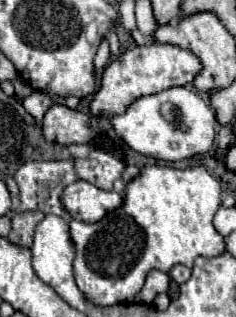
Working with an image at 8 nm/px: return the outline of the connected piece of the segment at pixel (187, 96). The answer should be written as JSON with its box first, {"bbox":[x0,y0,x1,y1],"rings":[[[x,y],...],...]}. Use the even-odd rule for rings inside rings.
{"bbox":[112,87,216,161],"rings":[[[170,87],[156,95],[140,97],[134,101],[124,115],[112,119],[116,135],[134,151],[162,159],[162,161],[180,161],[206,153],[214,145],[214,127],[216,115],[212,107],[192,87]]]}

